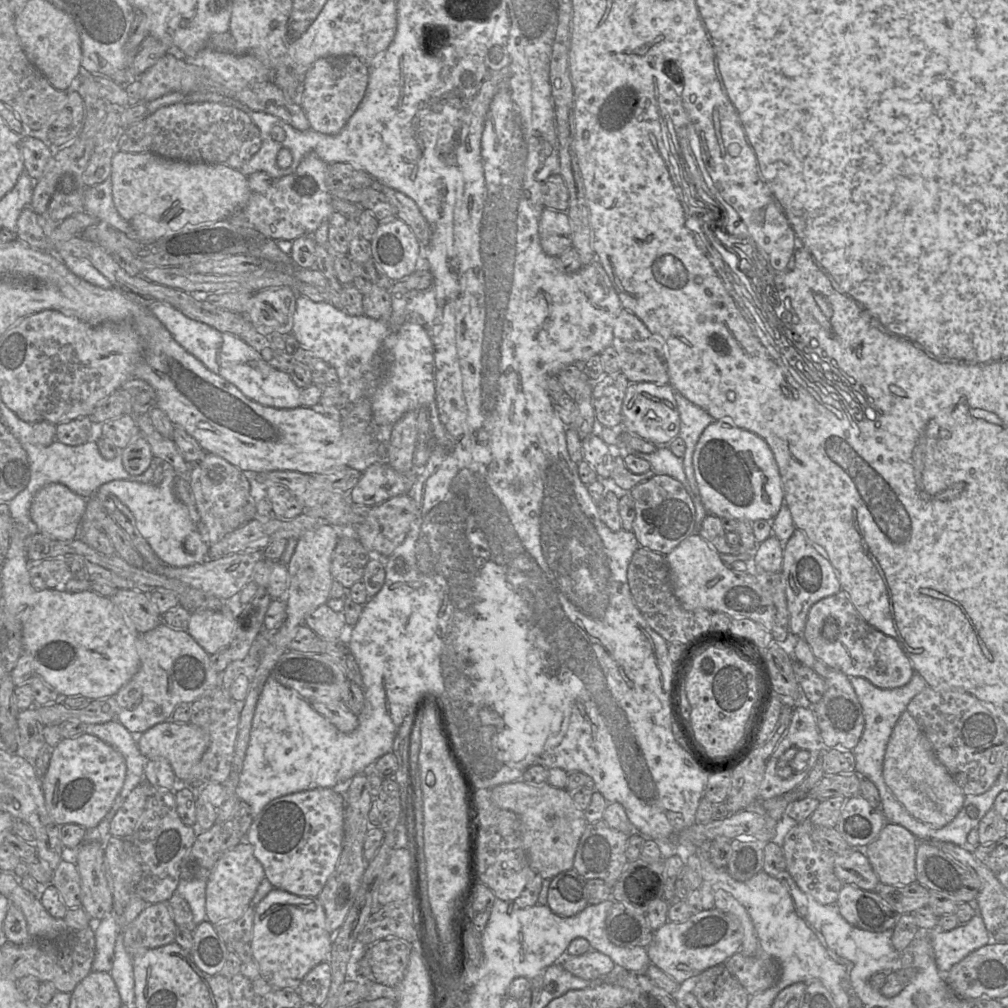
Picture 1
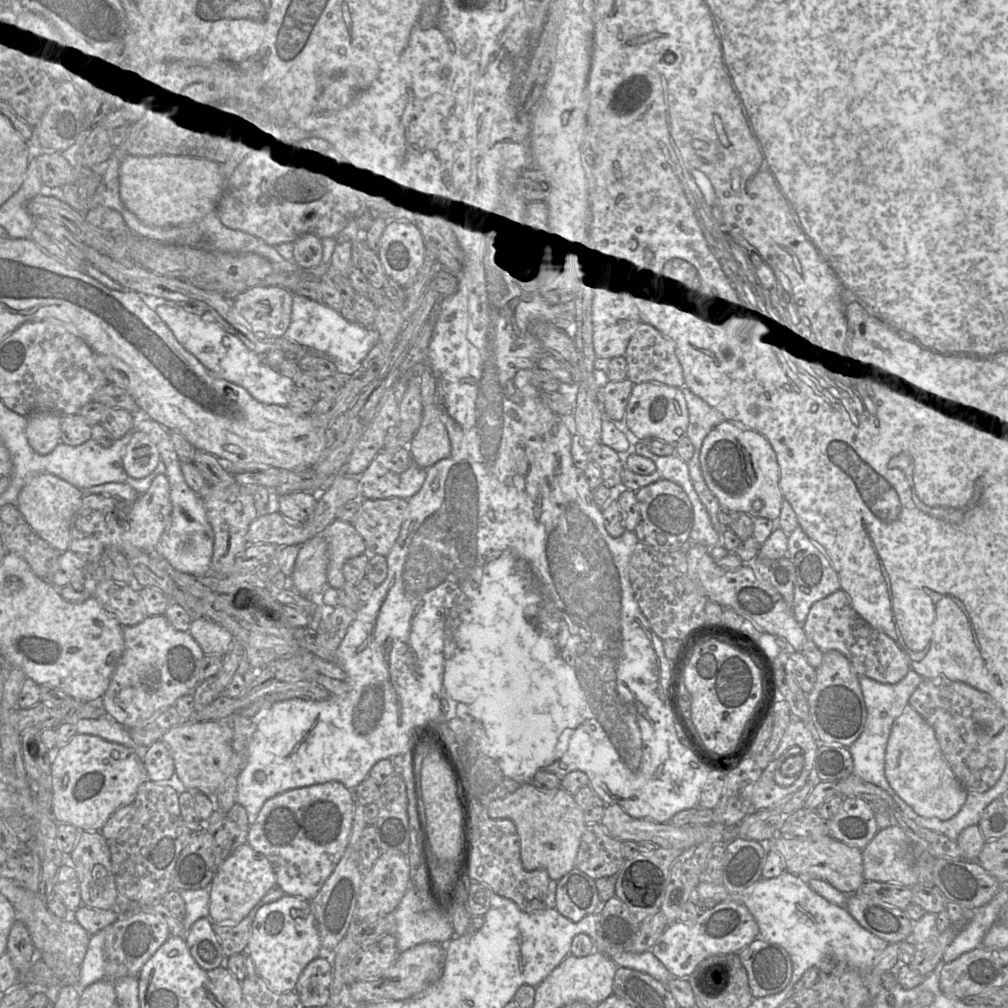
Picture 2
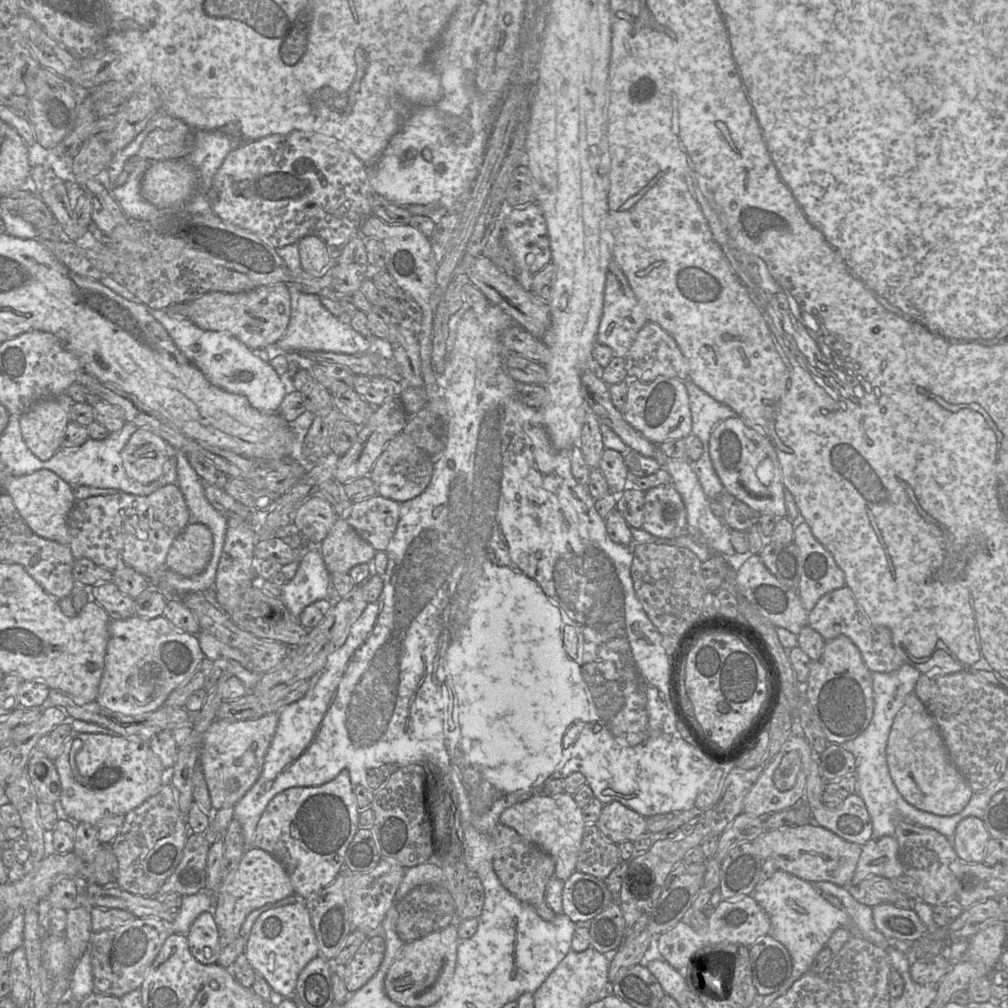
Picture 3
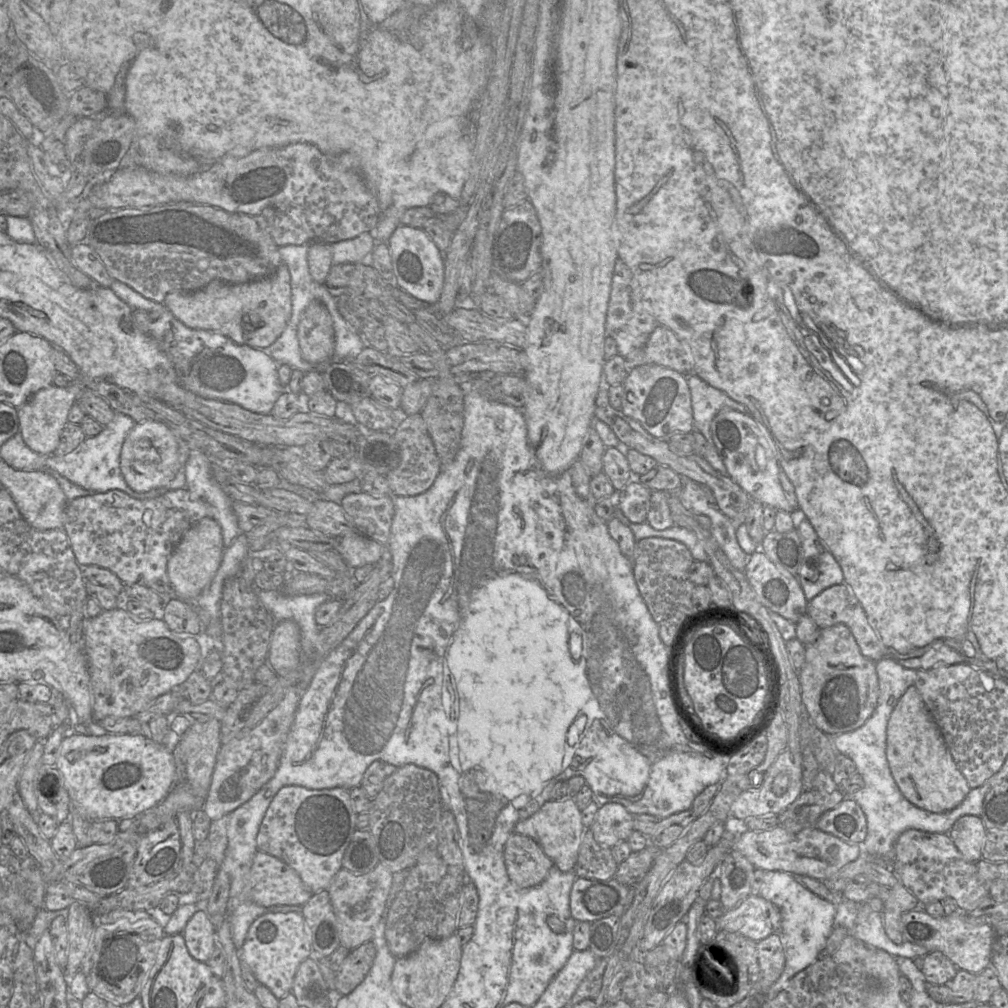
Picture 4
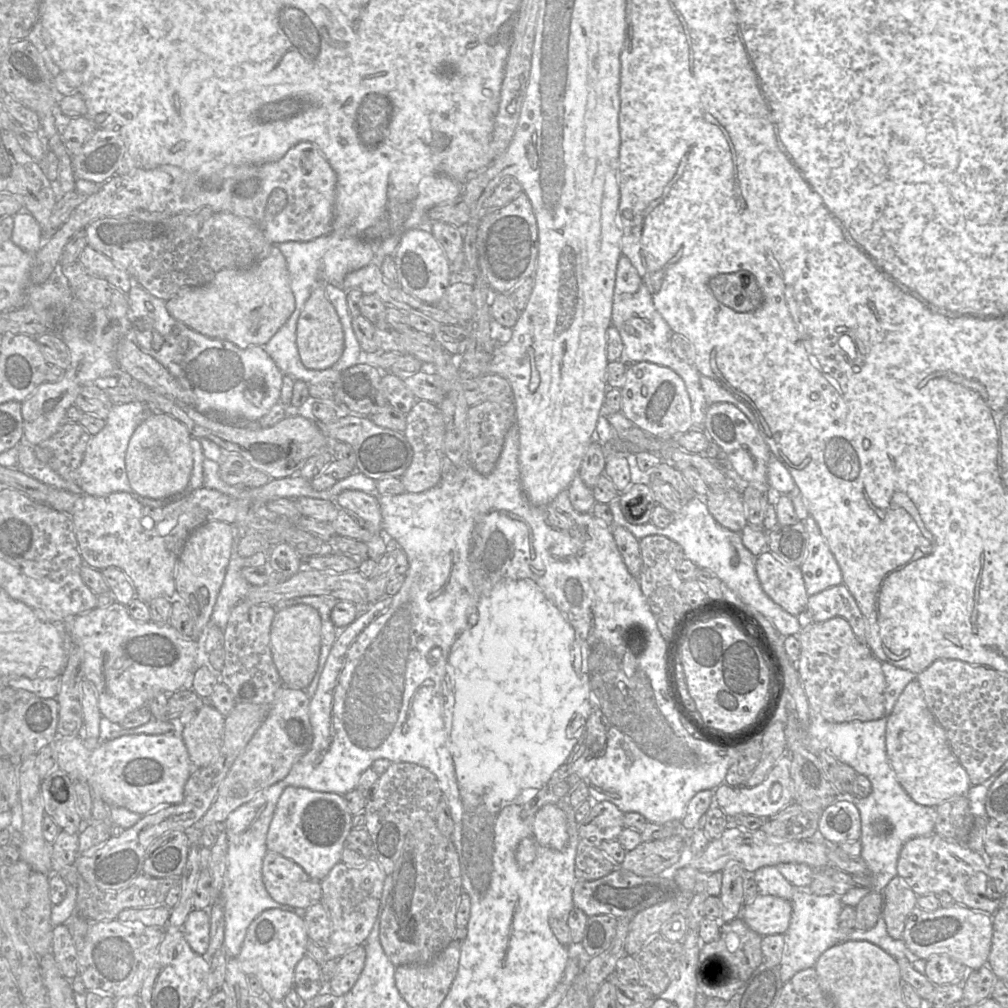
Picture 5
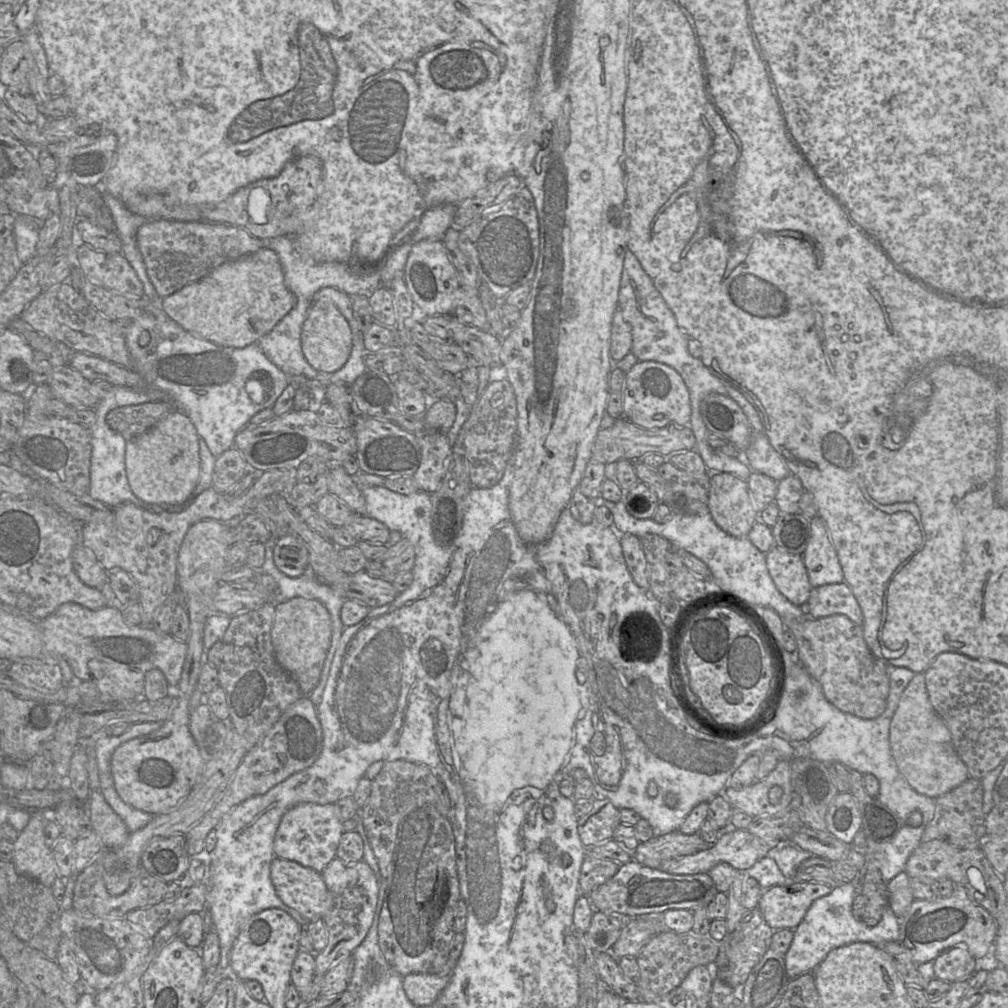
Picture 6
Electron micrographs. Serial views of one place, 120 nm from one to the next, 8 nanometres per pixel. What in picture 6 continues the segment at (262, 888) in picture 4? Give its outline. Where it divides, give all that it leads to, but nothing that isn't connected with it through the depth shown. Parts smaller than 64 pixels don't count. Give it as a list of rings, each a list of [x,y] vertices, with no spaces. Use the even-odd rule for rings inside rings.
[[[274,857],[271,880],[283,903],[308,921],[324,919],[332,909],[332,895],[322,873],[297,862]]]

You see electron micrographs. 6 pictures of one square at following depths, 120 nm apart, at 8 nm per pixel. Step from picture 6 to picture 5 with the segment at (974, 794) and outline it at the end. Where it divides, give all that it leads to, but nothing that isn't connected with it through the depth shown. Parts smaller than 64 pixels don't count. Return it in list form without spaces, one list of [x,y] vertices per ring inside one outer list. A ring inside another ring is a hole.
[[[967,796],[952,797],[937,806],[936,811],[935,833],[951,842],[965,845],[975,820]]]

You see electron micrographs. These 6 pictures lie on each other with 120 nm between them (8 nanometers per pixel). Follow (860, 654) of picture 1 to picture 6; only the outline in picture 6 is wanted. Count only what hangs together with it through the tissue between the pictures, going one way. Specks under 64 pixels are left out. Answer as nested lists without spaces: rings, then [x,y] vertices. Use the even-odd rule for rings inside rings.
[[[845,582],[812,587],[807,602],[812,618],[842,614],[855,624],[863,626],[862,609]]]

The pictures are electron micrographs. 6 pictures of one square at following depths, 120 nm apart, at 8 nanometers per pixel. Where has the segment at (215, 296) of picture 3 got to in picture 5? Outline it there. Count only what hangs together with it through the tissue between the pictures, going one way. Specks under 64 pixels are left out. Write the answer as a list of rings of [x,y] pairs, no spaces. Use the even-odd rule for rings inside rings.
[[[276,244],[266,258],[247,269],[222,269],[207,284],[184,287],[165,301],[168,313],[187,327],[211,338],[227,340],[239,348],[263,346],[285,324],[295,309],[287,262]]]

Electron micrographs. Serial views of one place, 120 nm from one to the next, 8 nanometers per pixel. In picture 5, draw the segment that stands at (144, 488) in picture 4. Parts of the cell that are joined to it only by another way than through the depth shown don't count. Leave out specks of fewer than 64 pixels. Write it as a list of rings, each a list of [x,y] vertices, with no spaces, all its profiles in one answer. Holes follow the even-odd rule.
[[[154,412],[133,432],[125,455],[125,468],[132,490],[141,497],[160,499],[184,490],[193,469],[192,436],[179,420]]]

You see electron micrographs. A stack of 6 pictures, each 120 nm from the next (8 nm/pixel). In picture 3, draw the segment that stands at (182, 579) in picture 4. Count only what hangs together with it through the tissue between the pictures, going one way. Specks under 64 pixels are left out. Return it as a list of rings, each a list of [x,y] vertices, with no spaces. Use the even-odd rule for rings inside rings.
[[[189,523],[169,549],[166,566],[183,576],[200,574],[208,565],[213,550],[213,535],[201,523]]]

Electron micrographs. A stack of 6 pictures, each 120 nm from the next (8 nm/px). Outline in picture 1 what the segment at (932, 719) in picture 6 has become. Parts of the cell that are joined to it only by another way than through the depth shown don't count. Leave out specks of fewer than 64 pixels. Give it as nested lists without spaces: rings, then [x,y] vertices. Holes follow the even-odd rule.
[[[907,710],[899,717],[888,741],[883,777],[892,793],[912,816],[933,826],[947,825],[963,806],[963,790],[938,760],[927,736]]]

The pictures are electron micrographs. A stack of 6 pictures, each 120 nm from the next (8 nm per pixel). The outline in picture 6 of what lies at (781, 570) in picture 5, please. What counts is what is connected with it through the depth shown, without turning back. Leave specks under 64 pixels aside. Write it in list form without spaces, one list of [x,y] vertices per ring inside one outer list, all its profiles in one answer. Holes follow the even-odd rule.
[[[775,546],[765,555],[768,572],[779,592],[796,606],[800,607],[804,602],[807,602],[812,586],[802,555],[788,554]]]

